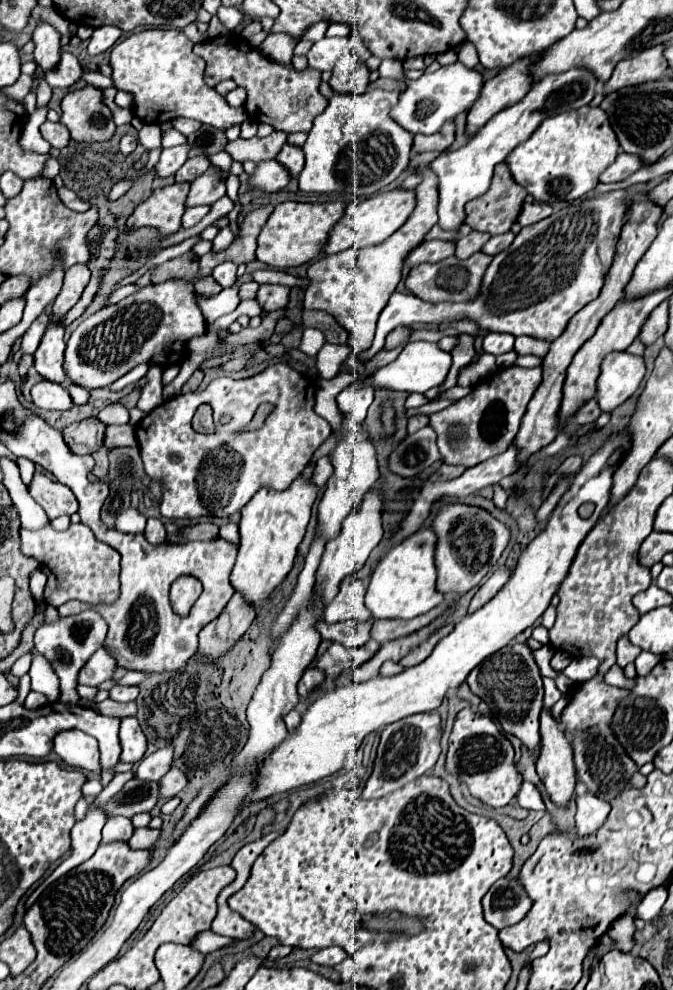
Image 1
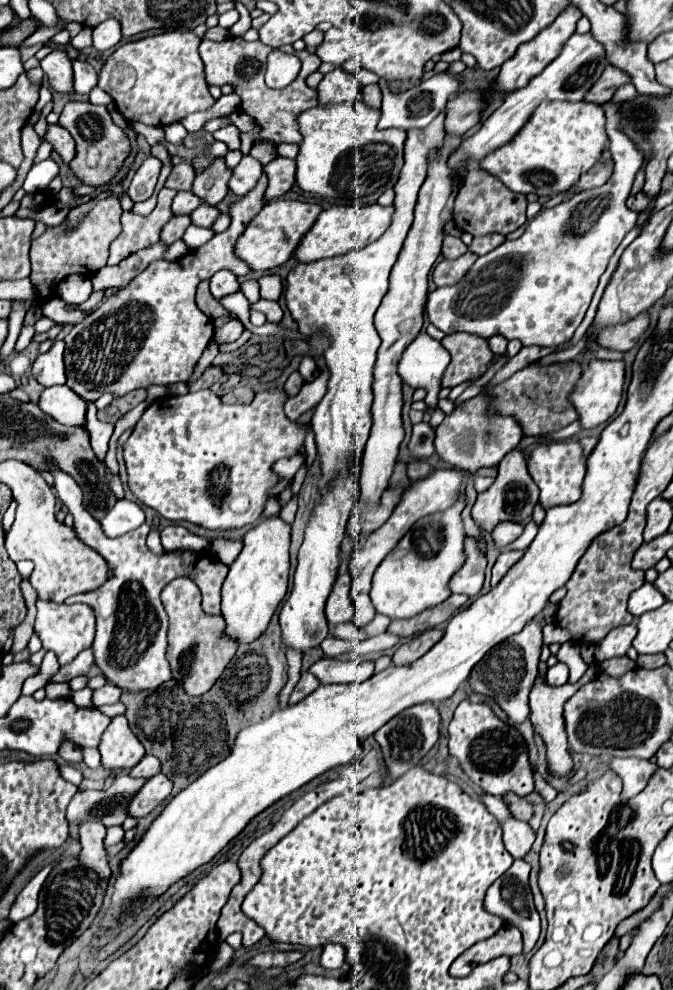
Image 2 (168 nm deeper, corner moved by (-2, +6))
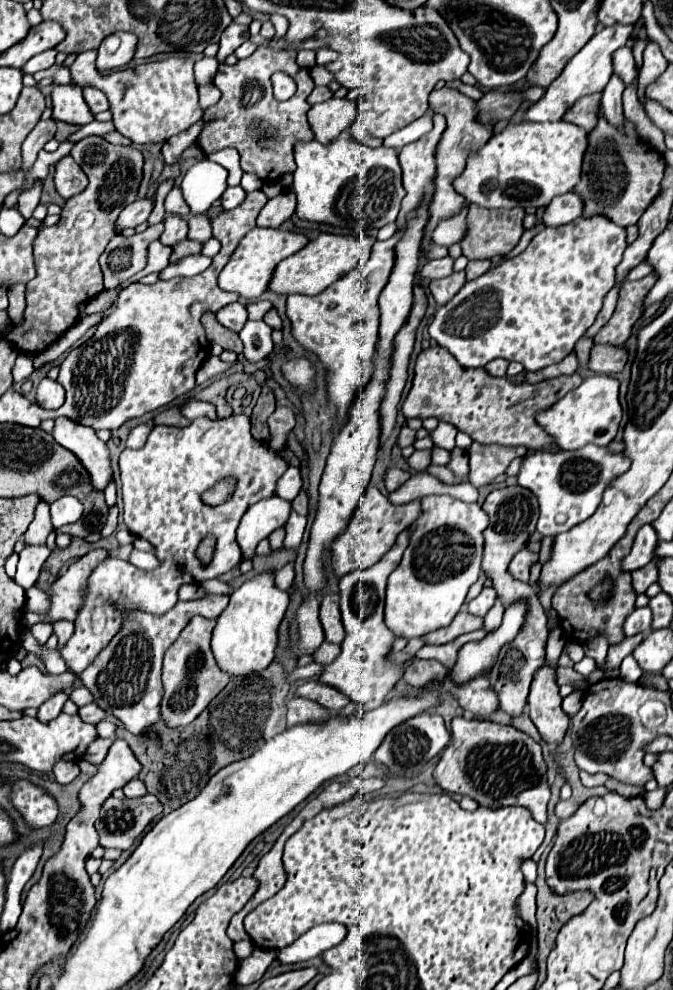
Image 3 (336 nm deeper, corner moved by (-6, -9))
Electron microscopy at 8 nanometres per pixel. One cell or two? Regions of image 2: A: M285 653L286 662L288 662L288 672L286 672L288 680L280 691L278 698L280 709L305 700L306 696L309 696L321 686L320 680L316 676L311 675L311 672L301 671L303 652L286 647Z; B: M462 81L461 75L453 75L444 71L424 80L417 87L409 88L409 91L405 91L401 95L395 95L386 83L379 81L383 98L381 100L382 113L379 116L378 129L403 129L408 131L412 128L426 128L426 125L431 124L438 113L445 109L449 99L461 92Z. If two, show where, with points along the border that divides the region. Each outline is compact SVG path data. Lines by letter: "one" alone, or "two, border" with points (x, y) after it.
A: two, border (302, 672), (289, 693), (287, 700), (289, 704)
B: one

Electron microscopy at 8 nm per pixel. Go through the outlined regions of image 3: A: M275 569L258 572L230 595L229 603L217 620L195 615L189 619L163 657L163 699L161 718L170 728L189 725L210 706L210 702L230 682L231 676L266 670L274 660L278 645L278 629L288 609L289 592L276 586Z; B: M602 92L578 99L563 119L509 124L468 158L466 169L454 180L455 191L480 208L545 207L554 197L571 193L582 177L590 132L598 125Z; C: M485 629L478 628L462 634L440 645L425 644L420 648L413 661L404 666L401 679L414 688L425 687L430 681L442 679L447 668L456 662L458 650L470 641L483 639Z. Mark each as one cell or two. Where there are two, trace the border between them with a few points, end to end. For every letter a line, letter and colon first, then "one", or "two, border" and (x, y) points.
A: two, border (217, 620), (210, 637), (210, 649), (215, 662), (231, 675)
B: two, border (562, 119), (578, 124), (589, 133)
C: two, border (414, 657), (436, 658), (447, 667)

